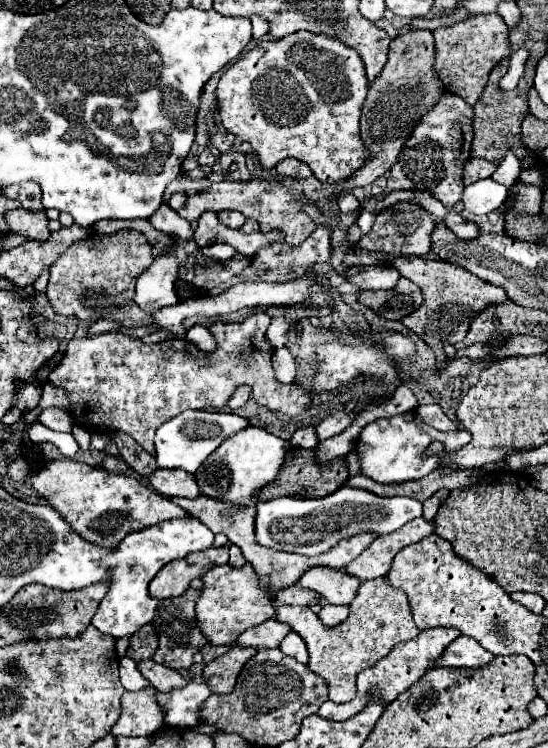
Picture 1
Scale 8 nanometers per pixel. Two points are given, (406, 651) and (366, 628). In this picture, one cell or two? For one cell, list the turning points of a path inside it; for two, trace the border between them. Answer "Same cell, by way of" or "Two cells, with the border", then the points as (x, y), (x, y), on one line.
Two cells, with the border (338, 704), (350, 702), (357, 697), (357, 674), (360, 674), (361, 670), (374, 666), (391, 651), (393, 646), (417, 638), (420, 631)

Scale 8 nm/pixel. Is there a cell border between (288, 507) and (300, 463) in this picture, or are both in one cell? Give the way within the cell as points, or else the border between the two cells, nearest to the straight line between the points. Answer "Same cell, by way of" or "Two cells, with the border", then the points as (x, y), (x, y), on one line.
Two cells, with the border (289, 498), (324, 498), (325, 496), (329, 496), (329, 494), (333, 494), (335, 490), (338, 490), (339, 488), (341, 488), (341, 486), (345, 485)

